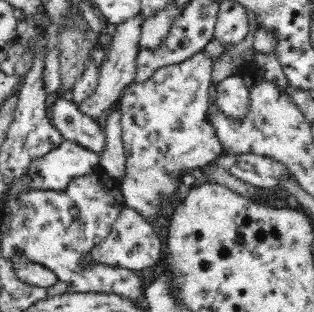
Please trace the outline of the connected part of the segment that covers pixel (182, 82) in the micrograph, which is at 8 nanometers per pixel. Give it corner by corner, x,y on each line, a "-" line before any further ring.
197,52
191,59
177,65
157,69
144,83
133,83
125,89
118,106
121,108
122,144
125,154
123,175
119,178
119,193
124,197
125,207
135,210
149,223
164,217
166,222
171,205
175,203
175,189
182,177
193,169
216,163
225,154
214,125
207,117
212,84
212,61
206,53

